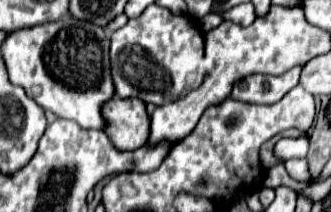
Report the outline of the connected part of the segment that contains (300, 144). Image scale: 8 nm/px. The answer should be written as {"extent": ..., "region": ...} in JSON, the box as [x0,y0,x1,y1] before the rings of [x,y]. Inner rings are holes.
{"extent":[274,138,308,162],"region":[[[282,138],[274,146],[274,156],[280,162],[286,162],[290,158],[304,158],[308,152],[308,140],[304,138]]]}

